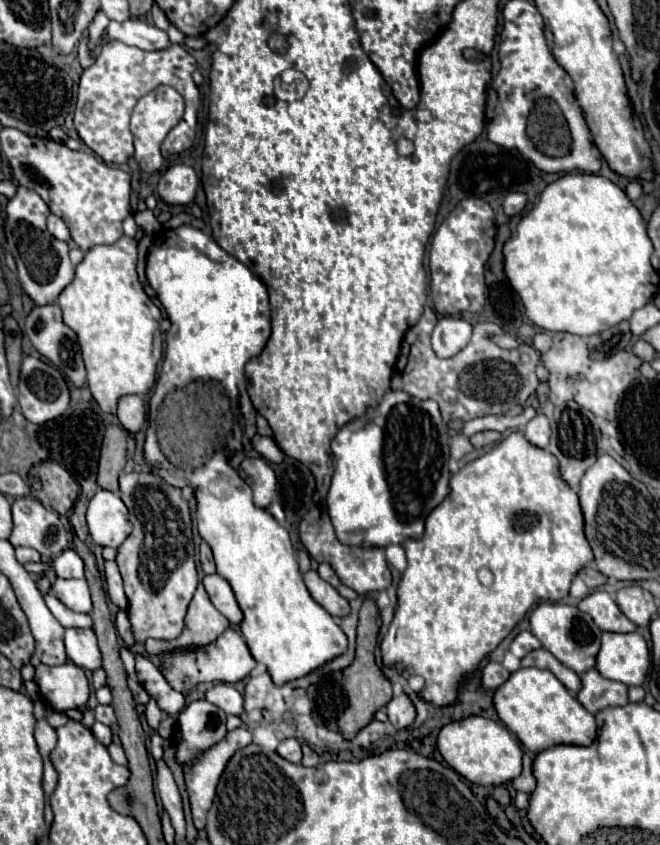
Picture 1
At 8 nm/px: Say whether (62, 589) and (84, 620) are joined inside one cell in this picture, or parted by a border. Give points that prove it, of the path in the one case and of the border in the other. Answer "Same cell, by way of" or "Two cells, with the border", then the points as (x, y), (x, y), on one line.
Two cells, with the border (48, 591), (52, 592), (71, 611), (90, 614)

